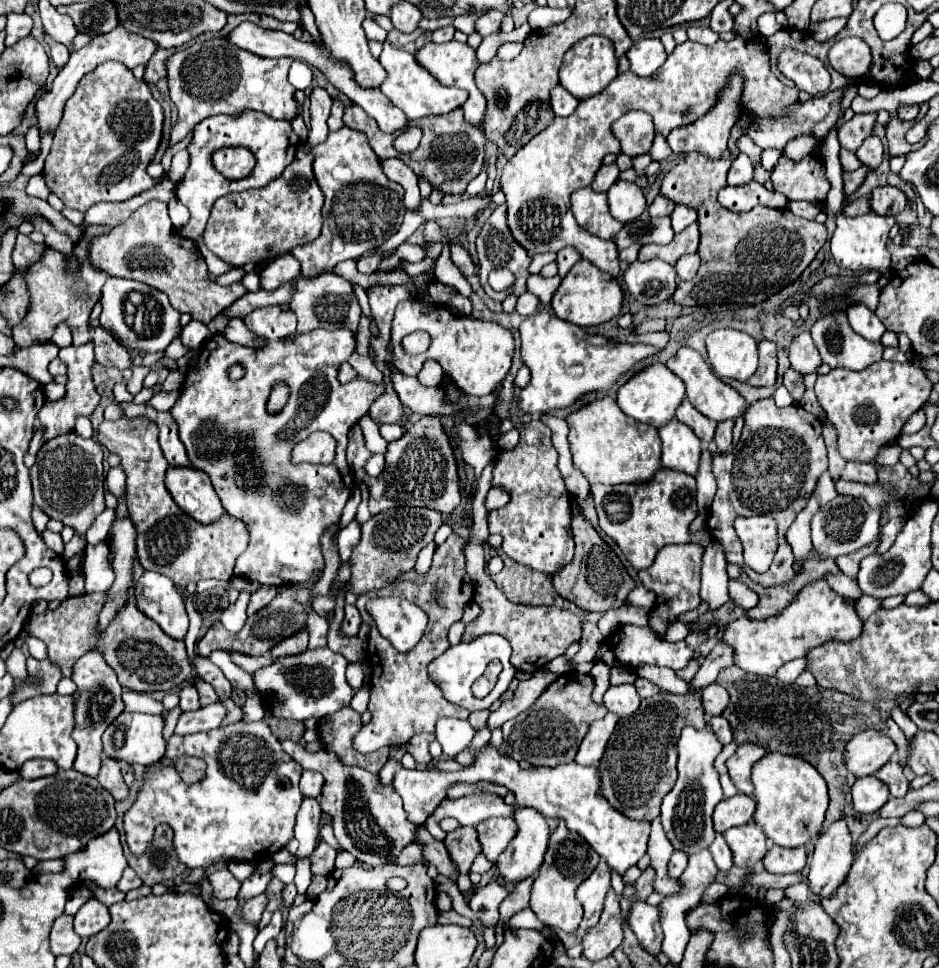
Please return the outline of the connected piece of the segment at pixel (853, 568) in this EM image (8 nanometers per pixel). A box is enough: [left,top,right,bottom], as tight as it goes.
[835,539,879,577]

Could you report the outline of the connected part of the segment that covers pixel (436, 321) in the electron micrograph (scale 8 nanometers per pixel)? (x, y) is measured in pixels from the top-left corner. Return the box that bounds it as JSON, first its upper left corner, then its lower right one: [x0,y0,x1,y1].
[389,297,515,395]

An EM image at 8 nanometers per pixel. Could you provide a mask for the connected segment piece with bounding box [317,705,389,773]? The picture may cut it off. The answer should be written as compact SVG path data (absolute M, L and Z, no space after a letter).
M349 705L335 711L335 715L327 715L317 725L317 735L327 751L335 751L341 763L349 767L363 767L367 771L379 771L389 755L389 749L373 751L373 753L359 753L353 747L353 737L361 729L361 715L351 709Z

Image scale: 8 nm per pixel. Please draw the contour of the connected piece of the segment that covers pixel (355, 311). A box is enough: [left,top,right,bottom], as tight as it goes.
[289,273,361,335]

